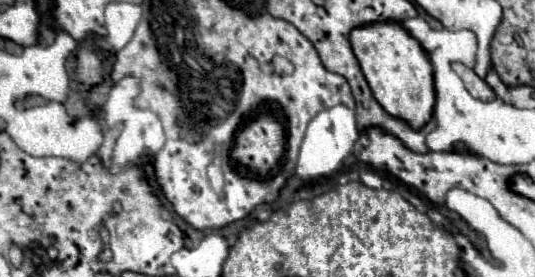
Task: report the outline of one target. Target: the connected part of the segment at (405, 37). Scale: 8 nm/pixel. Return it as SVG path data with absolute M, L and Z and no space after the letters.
M371 22L353 28L351 48L361 64L373 96L391 116L407 120L413 128L425 126L431 120L435 106L433 68L421 44L399 22Z

